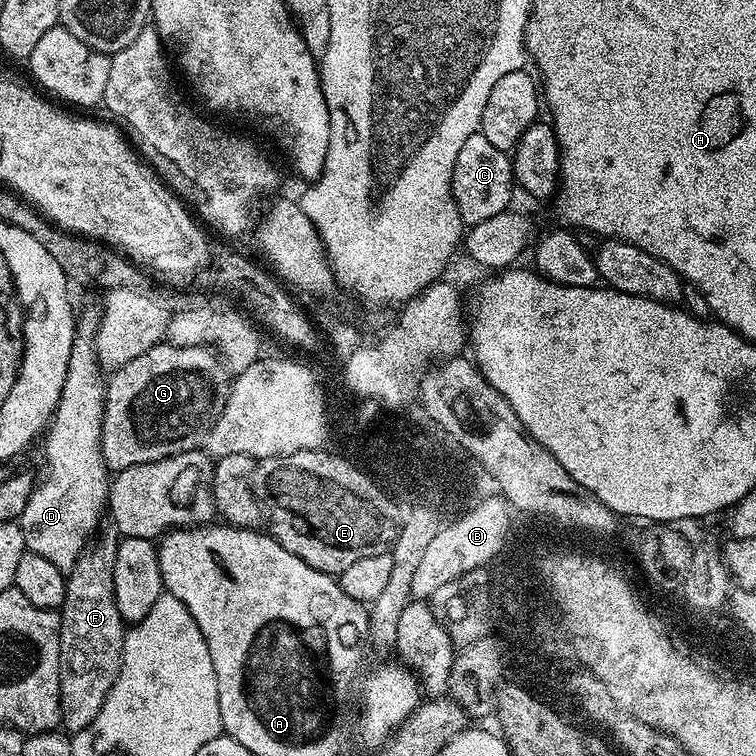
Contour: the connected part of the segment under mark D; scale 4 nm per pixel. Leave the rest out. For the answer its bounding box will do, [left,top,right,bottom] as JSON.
[18,338,110,570]

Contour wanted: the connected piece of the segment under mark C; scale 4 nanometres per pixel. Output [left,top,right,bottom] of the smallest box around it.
[452,131,514,226]

